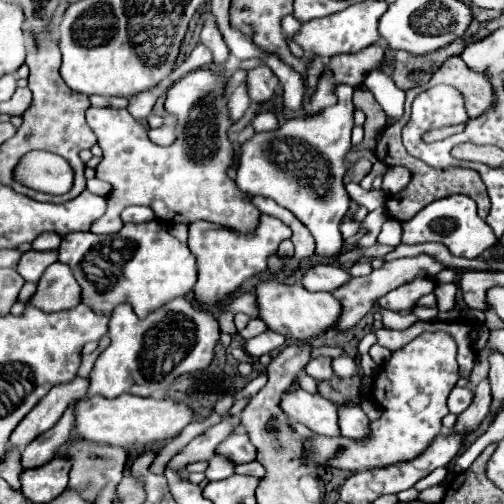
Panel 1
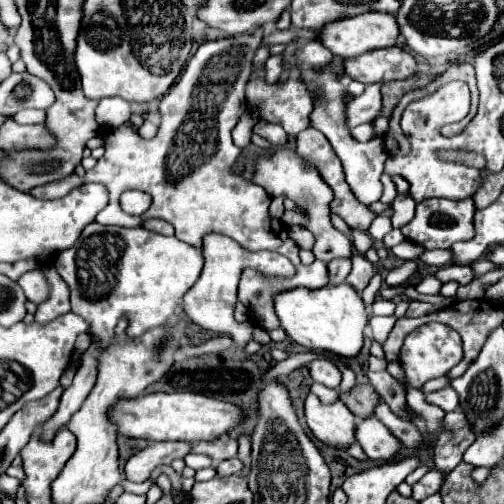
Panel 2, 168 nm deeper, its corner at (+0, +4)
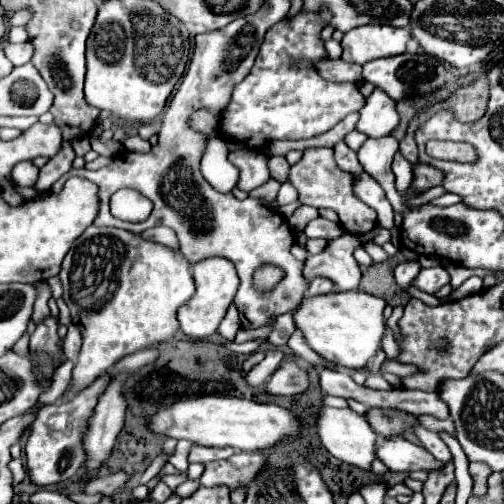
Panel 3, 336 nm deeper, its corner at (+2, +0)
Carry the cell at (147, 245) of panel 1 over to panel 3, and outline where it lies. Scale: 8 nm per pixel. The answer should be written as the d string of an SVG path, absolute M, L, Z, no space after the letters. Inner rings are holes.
M86 228L86 232L74 240L70 252L64 258L60 280L64 286L62 298L70 308L72 324L76 324L82 332L82 348L72 370L74 392L86 388L108 368L112 368L120 358L174 338L180 326L176 310L194 294L194 280L186 260L178 260L174 250L162 244L142 240L138 234L120 228Z

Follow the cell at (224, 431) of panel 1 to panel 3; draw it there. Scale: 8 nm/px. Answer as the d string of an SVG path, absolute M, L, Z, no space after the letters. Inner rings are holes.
M114 472L108 476L96 476L92 480L88 480L82 488L84 494L104 494L104 496L112 496L122 484L126 484L130 480L128 472Z

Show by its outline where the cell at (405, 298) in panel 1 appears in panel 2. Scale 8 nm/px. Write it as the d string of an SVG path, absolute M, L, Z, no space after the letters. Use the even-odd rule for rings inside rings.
M426 276L426 278L416 286L416 290L418 290L420 294L438 294L440 286L442 286L442 282L436 280L436 276Z

